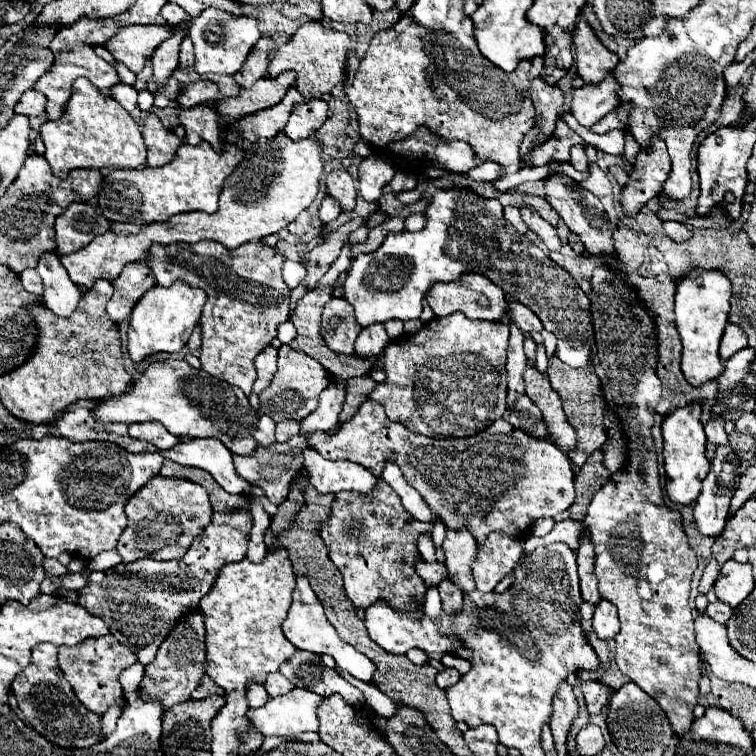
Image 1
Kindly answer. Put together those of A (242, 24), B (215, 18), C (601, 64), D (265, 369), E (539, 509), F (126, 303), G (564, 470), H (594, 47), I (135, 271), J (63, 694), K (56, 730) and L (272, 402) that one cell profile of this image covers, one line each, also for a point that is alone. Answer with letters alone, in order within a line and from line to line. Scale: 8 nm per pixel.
A B
C H
D
E G
F I
J K
L

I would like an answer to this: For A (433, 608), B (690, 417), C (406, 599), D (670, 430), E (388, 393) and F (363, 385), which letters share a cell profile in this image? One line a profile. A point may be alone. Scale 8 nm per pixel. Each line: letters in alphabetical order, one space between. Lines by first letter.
A
B D
C
E
F

